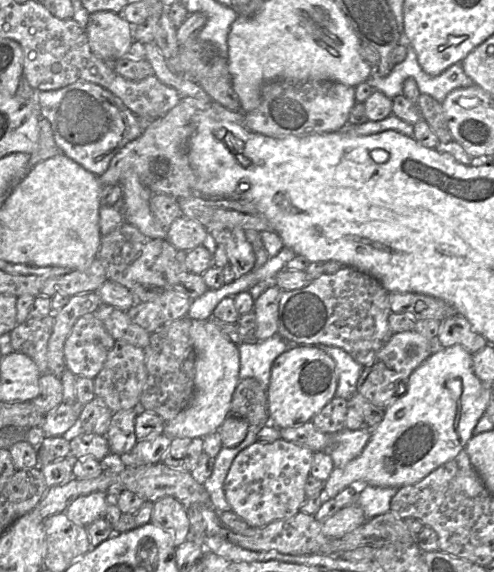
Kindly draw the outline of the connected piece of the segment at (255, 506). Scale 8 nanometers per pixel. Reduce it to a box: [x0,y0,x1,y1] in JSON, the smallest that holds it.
[224,439,312,528]

